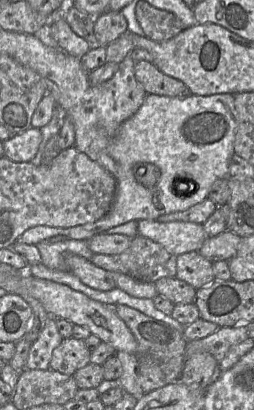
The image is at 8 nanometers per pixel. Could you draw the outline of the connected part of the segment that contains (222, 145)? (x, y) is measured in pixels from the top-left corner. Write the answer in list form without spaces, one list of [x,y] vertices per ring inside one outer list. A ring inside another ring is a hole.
[[[229,93],[224,94],[215,94],[210,96],[197,96],[197,95],[188,95],[185,97],[168,97],[168,96],[160,96],[154,94],[146,95],[144,102],[138,111],[119,127],[115,137],[113,138],[110,146],[109,146],[109,154],[114,159],[117,164],[116,175],[114,176],[116,179],[116,192],[114,201],[109,212],[101,219],[97,220],[93,223],[87,223],[84,225],[71,227],[71,228],[58,228],[58,227],[50,227],[50,226],[35,226],[26,230],[17,240],[17,243],[25,243],[37,245],[38,243],[55,243],[65,240],[88,240],[95,235],[106,233],[107,230],[113,228],[115,226],[119,226],[125,224],[129,221],[139,221],[139,220],[157,220],[160,216],[165,214],[170,214],[172,212],[179,212],[189,209],[190,207],[201,203],[206,198],[208,198],[208,193],[211,186],[219,179],[229,178],[229,164],[234,156],[234,140],[236,133],[236,119],[235,119],[235,107],[234,107],[234,95]],[[153,164],[157,166],[159,169],[159,174],[157,176],[157,183],[152,187],[145,187],[139,184],[136,179],[136,168],[143,165]]]

